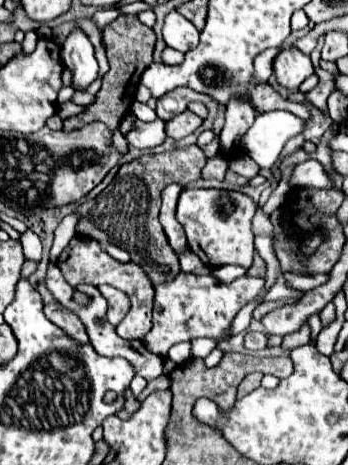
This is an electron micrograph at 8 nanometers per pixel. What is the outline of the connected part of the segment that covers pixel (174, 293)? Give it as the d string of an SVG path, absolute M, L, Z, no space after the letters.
M179 273L171 283L155 285L155 307L153 307L153 329L145 335L143 343L151 353L161 357L181 341L191 341L197 337L211 337L215 341L225 339L225 333L239 313L239 309L249 303L263 289L261 277L243 275L235 281L221 283L213 275L193 275Z

